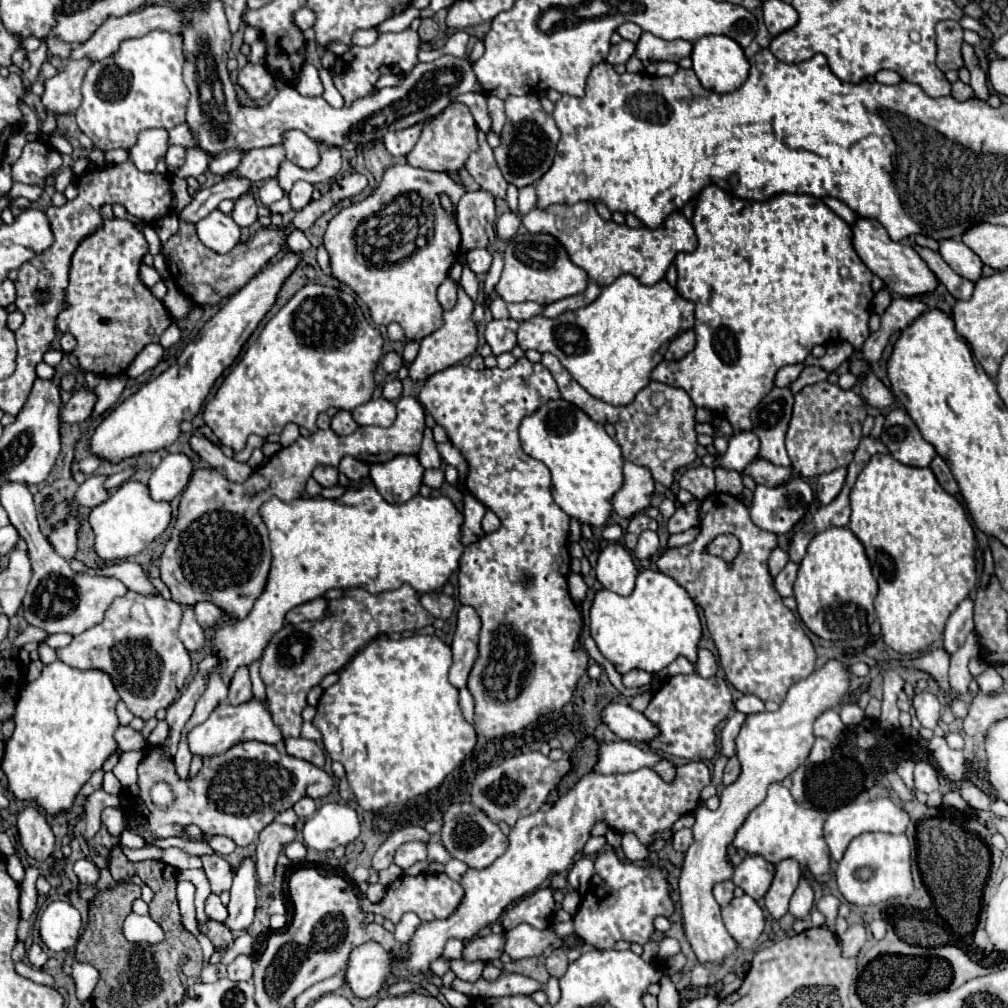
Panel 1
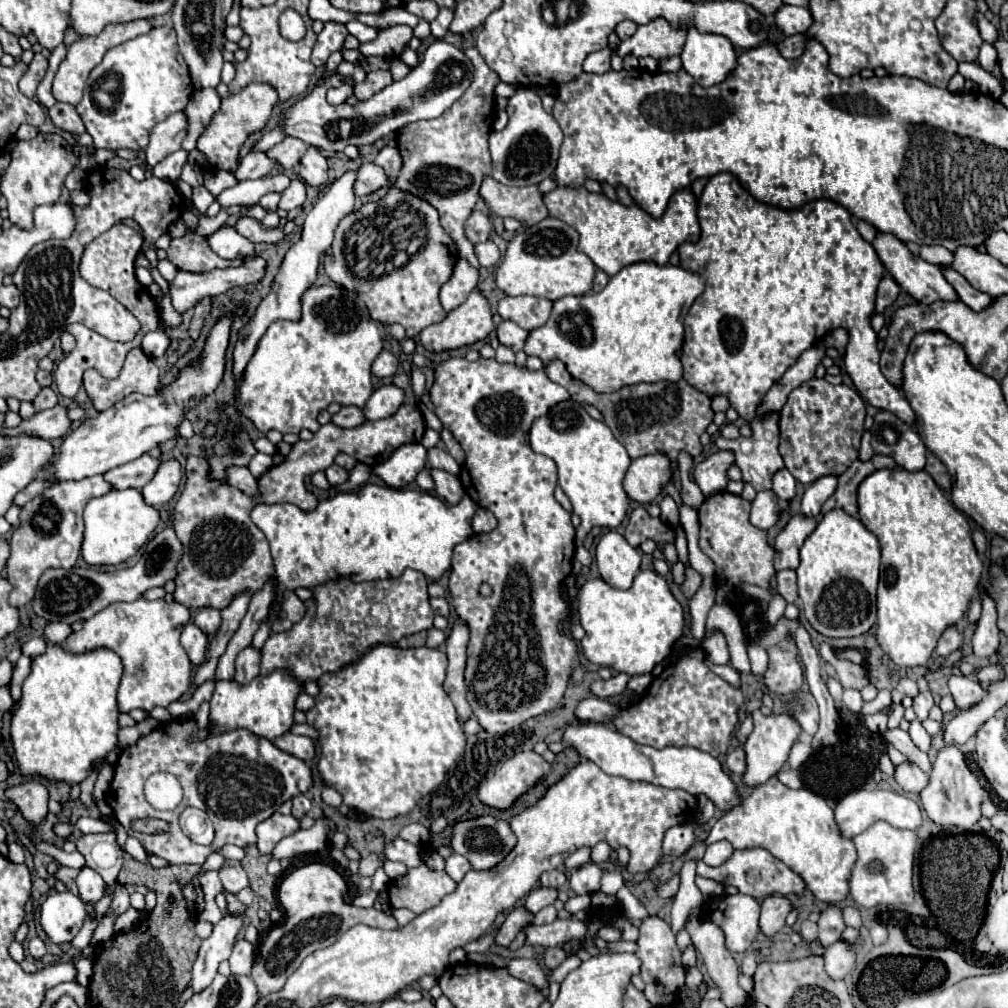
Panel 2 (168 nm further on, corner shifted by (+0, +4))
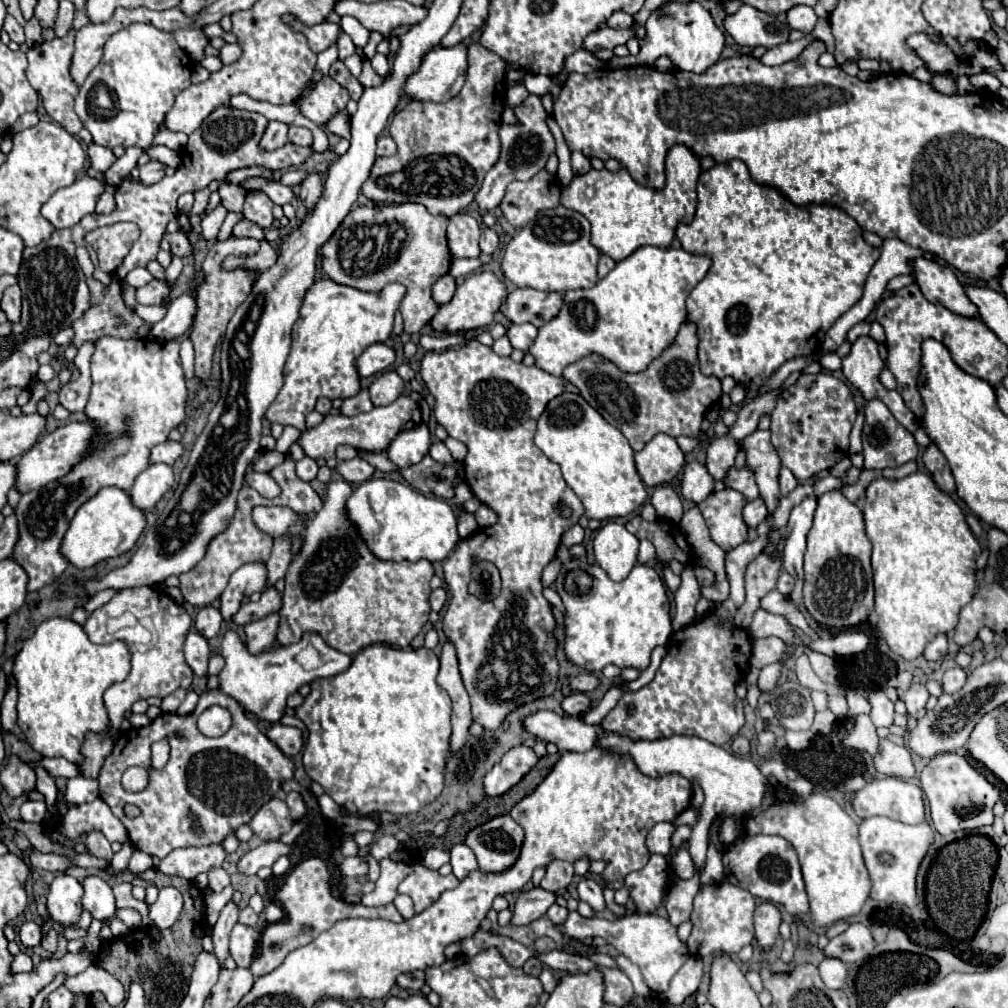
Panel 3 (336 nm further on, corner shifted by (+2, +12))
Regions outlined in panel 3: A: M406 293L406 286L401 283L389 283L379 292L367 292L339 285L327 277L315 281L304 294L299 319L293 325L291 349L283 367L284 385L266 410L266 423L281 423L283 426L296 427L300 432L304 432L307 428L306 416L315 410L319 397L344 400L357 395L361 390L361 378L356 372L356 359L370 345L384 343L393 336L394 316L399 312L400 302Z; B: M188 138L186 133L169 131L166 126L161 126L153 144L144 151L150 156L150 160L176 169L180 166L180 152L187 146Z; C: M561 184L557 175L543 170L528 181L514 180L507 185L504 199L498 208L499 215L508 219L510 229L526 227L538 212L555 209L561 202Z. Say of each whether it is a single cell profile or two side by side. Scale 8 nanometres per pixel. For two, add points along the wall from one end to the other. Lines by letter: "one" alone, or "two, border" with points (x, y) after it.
A: one
B: two, border (152, 144), (163, 144), (179, 152)
C: one

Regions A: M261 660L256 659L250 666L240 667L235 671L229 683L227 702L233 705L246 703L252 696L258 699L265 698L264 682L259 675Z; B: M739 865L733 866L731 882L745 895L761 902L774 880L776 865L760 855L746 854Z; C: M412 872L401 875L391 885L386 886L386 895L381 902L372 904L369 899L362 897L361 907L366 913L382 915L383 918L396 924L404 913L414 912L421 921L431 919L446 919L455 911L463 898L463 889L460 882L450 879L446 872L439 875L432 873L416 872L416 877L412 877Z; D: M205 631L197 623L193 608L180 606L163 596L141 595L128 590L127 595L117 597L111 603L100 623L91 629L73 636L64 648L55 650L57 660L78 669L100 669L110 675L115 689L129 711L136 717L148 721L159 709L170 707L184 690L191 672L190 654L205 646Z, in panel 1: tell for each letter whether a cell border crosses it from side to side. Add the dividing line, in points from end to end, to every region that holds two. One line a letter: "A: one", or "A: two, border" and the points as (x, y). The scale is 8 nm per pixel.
A: two, border (248, 666), (250, 681), (253, 695)
B: one
C: one
D: two, border (183, 606), (177, 636), (189, 652)

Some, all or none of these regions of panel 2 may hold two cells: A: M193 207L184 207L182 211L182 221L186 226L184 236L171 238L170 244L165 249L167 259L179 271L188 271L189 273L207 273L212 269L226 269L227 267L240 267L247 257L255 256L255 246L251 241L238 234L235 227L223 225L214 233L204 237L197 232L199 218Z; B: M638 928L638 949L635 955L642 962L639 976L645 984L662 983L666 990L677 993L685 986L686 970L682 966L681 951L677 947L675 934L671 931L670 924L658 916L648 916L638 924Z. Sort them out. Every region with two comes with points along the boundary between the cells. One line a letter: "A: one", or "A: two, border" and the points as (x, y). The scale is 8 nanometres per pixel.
A: two, border (207, 237), (207, 244), (219, 256), (226, 259), (237, 257), (243, 260)
B: one

